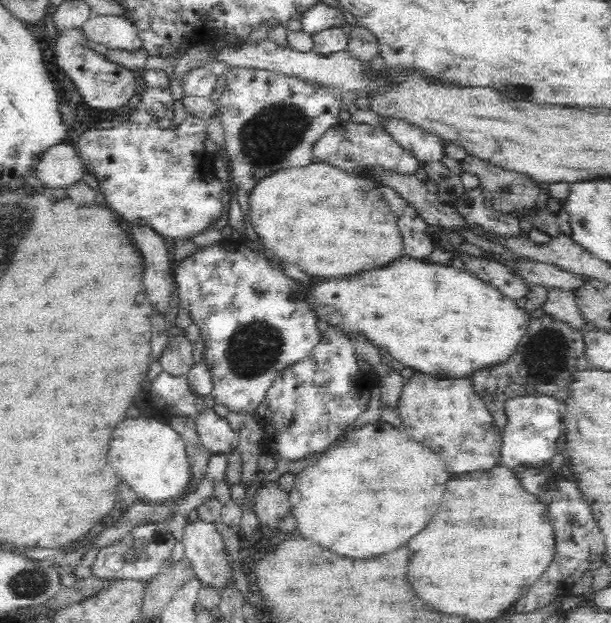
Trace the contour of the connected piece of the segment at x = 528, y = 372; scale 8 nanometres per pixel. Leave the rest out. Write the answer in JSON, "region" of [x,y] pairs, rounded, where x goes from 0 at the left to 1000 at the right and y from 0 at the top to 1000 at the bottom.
{"region":[[[894,504],[882,510],[874,507],[864,522],[864,535],[851,549],[845,575],[838,571],[835,581],[828,581],[828,587],[805,591],[802,600],[789,597],[771,605],[776,628],[792,639],[799,658],[809,661],[804,666],[809,668],[812,684],[823,692],[831,681],[825,655],[828,642],[854,632],[864,636],[887,632],[915,642],[933,639],[941,602],[964,591],[957,573],[956,533],[939,533],[925,517]]]}

